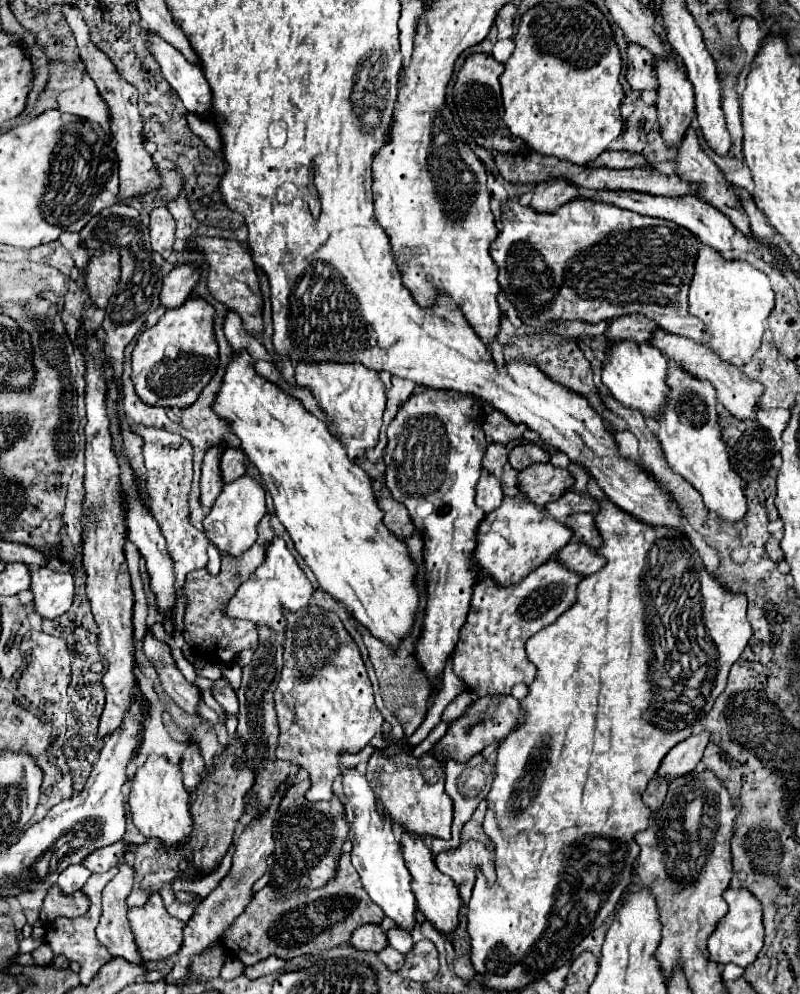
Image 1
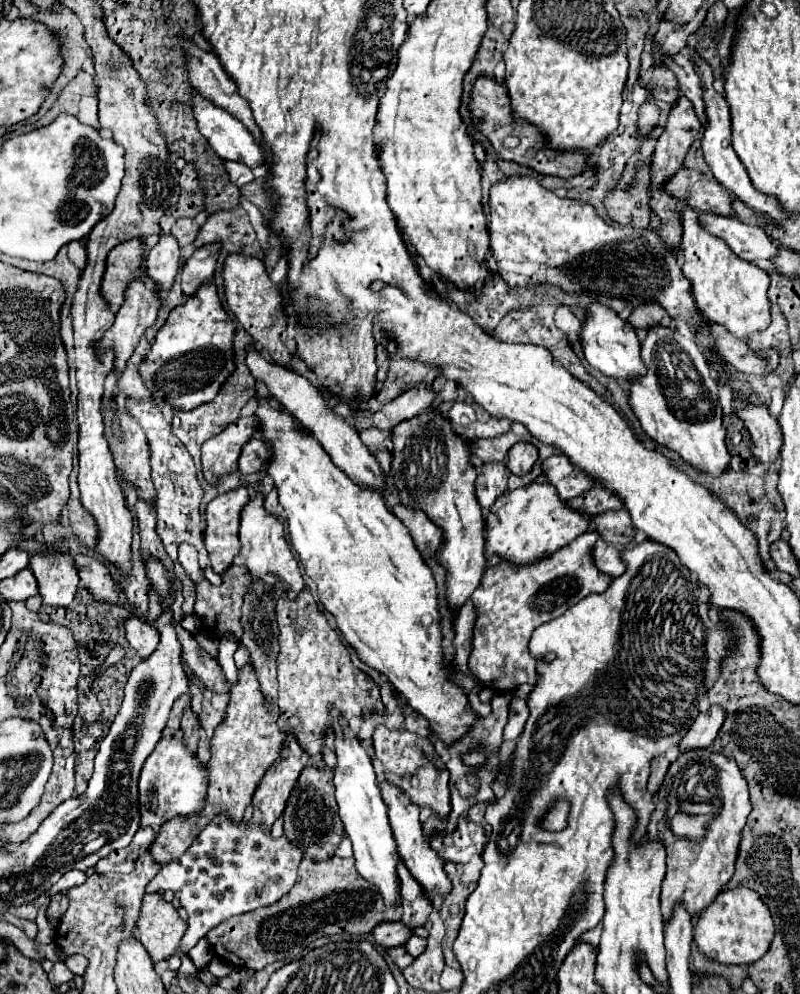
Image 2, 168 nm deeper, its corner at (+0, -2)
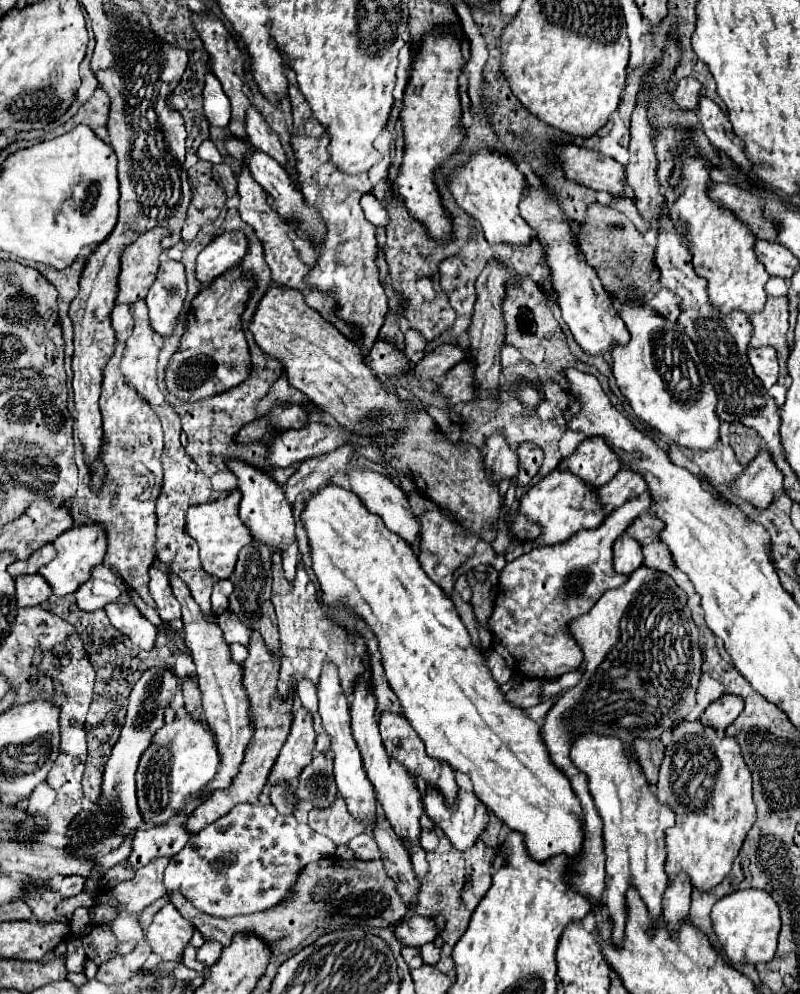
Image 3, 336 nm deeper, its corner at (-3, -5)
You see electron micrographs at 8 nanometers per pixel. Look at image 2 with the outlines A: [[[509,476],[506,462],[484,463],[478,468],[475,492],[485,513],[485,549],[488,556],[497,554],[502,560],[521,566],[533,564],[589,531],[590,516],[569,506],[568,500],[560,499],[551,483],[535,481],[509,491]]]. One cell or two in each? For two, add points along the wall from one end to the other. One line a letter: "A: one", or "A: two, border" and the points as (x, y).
A: two, border (506, 489), (495, 501), (486, 513)

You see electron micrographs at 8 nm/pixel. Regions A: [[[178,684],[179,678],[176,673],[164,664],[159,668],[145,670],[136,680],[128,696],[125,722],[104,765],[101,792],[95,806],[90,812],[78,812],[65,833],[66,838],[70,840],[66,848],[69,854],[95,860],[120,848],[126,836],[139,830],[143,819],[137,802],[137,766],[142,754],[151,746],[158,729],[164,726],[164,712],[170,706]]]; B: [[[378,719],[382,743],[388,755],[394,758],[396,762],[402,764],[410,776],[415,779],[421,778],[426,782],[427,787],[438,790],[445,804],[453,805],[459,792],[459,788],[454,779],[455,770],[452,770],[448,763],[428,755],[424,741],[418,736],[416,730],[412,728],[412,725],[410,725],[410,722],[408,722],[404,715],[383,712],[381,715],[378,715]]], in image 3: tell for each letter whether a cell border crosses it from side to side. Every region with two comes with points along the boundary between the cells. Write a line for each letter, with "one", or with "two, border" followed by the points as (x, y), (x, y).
A: one
B: one

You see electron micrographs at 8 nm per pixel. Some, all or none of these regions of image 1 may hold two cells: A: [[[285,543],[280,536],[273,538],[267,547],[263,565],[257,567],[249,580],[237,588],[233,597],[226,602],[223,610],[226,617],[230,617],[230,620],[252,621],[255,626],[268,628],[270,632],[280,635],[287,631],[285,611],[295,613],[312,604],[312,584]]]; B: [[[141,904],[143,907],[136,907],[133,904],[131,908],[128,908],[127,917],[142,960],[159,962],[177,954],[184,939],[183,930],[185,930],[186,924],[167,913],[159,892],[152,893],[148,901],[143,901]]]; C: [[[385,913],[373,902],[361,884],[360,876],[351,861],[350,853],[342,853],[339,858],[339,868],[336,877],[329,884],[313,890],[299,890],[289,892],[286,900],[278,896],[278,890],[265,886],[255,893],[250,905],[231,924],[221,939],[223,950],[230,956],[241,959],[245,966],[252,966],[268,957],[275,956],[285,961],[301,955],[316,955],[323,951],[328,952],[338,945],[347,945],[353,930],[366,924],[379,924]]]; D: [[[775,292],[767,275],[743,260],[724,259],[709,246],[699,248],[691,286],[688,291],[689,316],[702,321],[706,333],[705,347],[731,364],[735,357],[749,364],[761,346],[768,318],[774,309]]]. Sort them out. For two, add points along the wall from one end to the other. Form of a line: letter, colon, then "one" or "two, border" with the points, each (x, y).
A: one
B: one
C: one
D: one

